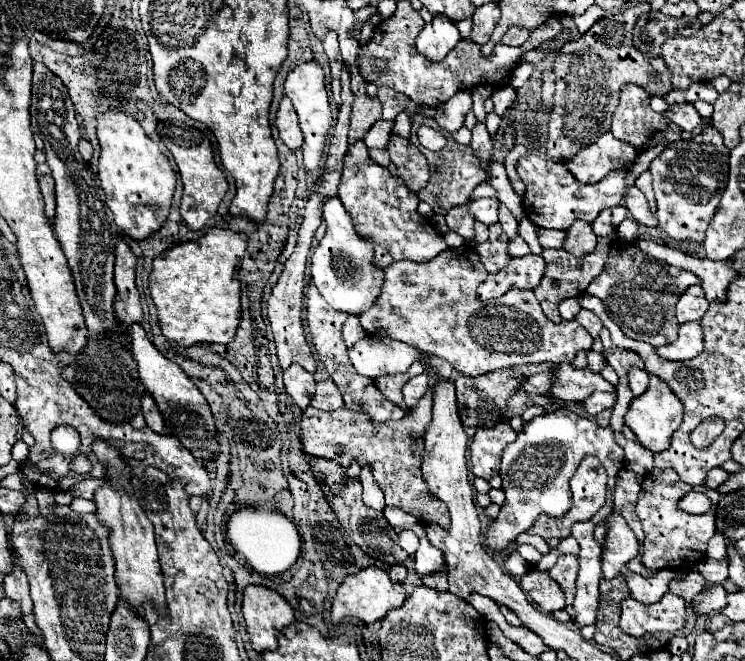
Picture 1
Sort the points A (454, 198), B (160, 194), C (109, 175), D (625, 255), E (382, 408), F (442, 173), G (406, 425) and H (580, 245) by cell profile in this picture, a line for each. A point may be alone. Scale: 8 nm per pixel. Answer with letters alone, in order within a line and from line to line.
A F
B C
D
E
G
H

